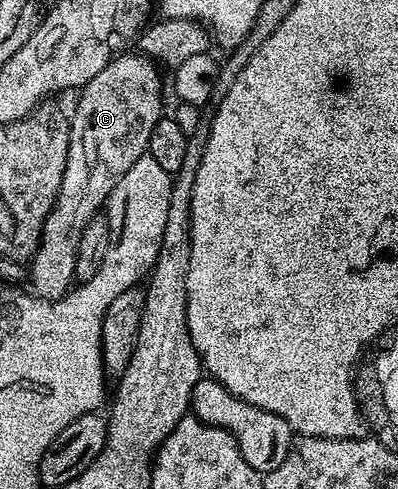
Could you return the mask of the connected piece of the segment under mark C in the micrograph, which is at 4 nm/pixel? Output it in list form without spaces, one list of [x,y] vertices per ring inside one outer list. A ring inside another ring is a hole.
[[[115,55],[108,66],[77,93],[78,105],[74,116],[72,112],[69,117],[70,141],[64,178],[54,208],[42,227],[38,249],[28,261],[29,291],[42,300],[58,300],[71,291],[75,283],[76,246],[80,246],[84,226],[99,215],[116,182],[124,178],[132,162],[147,155],[152,130],[156,130],[156,122],[163,119],[159,65],[149,56],[133,55]]]

